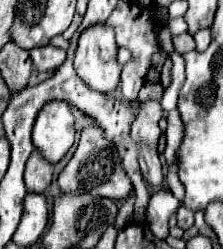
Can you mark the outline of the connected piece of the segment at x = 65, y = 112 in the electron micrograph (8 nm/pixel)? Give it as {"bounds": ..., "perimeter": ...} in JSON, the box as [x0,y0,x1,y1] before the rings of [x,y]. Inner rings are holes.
{"bounds":[33,100,75,162],"perimeter":[[[63,100],[47,102],[33,124],[33,144],[49,160],[59,162],[75,140],[75,124],[69,104]]]}

